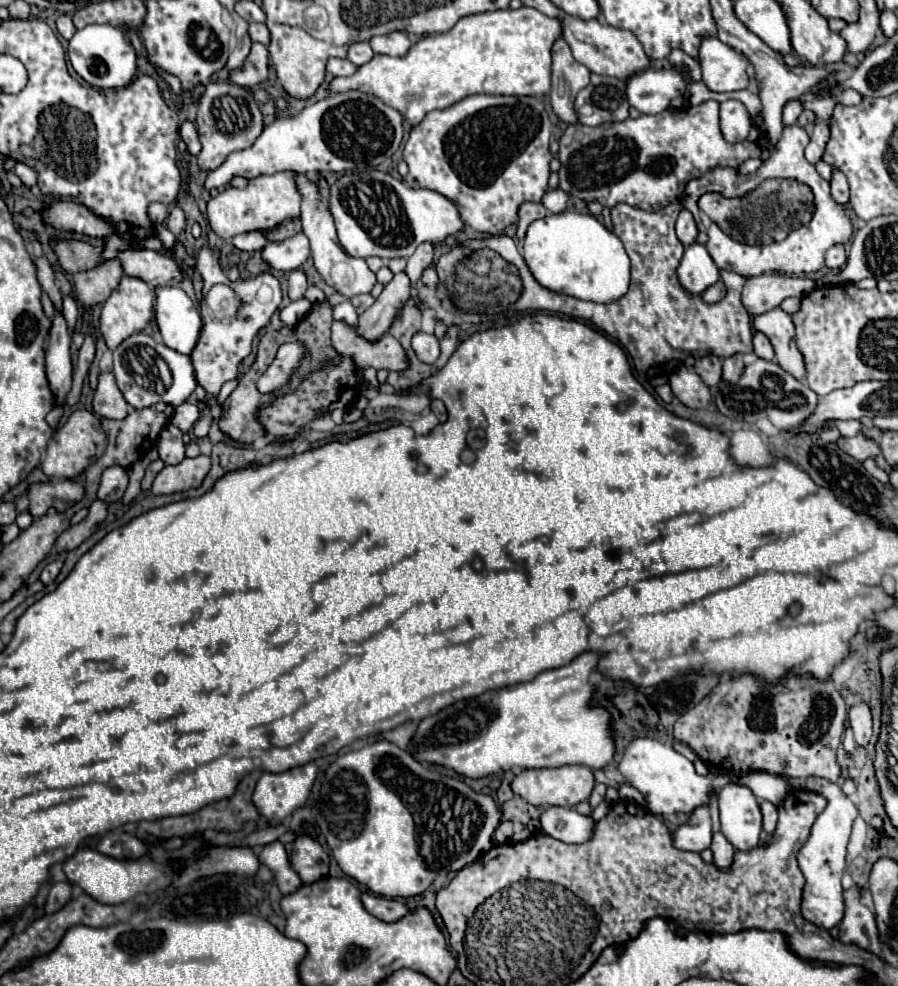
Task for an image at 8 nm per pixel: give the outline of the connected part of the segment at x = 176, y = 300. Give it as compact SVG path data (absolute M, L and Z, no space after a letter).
M171 286L157 290L155 320L165 346L191 354L199 338L201 314L181 288Z

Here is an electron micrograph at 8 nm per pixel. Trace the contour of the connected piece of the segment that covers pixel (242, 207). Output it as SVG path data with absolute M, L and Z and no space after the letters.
M277 172L271 176L257 176L251 178L245 188L227 188L207 204L209 226L221 238L233 238L235 234L245 232L269 232L277 228L281 222L293 220L299 216L301 198L297 196L295 188L295 174L291 172Z

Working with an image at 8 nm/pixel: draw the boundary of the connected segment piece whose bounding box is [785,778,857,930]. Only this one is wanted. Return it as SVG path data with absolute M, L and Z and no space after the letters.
M785 778L791 786L799 786L805 790L815 790L821 796L827 798L827 812L819 814L811 836L805 842L805 846L799 850L799 868L805 876L805 888L803 888L803 902L801 902L801 914L805 920L813 922L819 928L833 928L843 918L843 890L841 890L841 876L845 872L845 856L847 856L847 842L851 834L851 824L857 818L855 804L843 794L841 786L835 782L827 782L825 778Z

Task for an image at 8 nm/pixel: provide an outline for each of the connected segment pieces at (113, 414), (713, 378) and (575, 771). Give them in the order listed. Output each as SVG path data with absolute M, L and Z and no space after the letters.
M109 372L99 376L99 386L93 398L93 412L99 418L109 418L109 420L123 420L129 414L129 404L123 398L119 386L115 384L113 374Z
M705 356L695 362L695 372L707 386L715 386L721 380L721 360L717 356Z
M569 764L569 766L559 766L559 768L529 768L523 770L521 774L517 774L511 782L511 790L515 794L519 794L521 798L525 798L529 804L533 806L565 806L565 808L573 808L577 802L583 802L589 798L591 790L593 790L593 772L591 768L583 766L583 764Z

